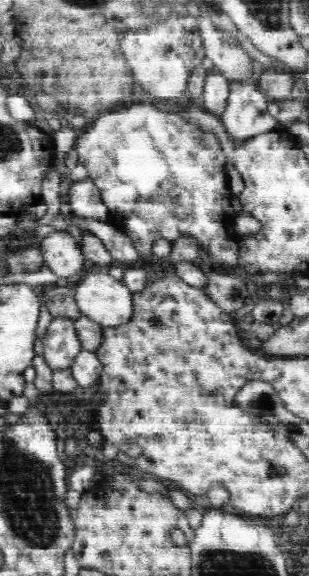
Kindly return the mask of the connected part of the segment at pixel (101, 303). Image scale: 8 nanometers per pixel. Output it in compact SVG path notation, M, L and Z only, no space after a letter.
M107 273L83 277L75 288L75 301L82 315L105 328L127 323L133 315L133 292Z

